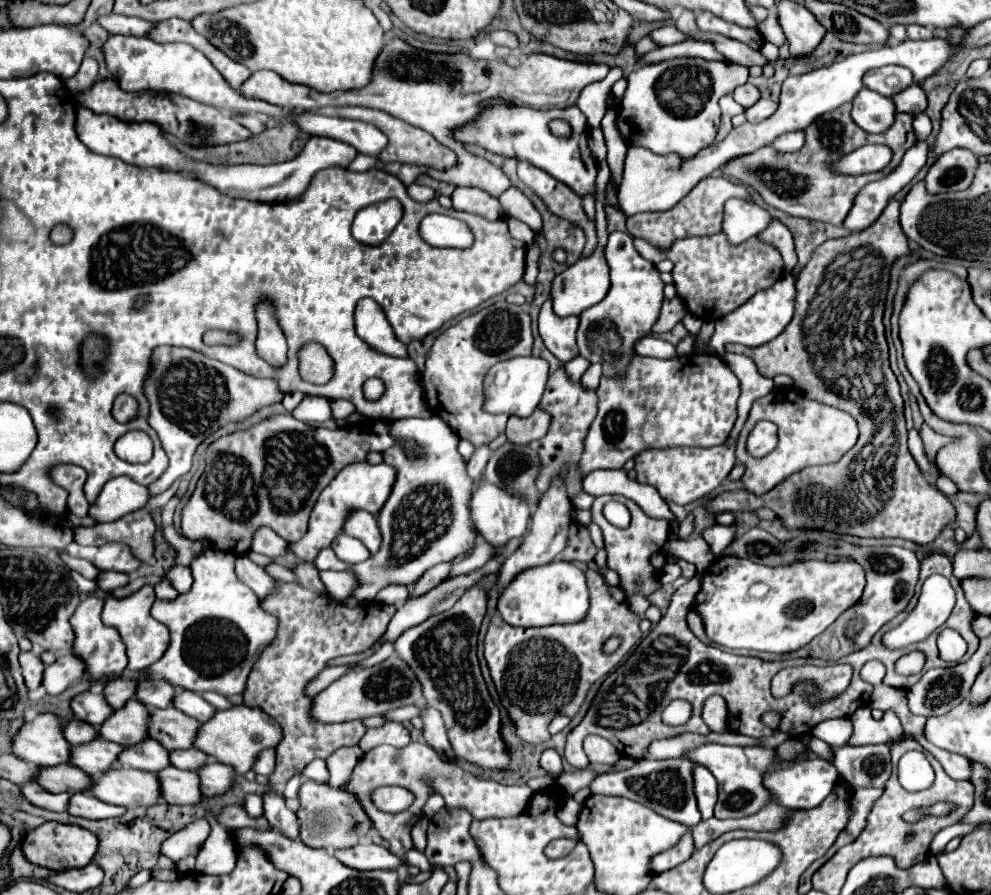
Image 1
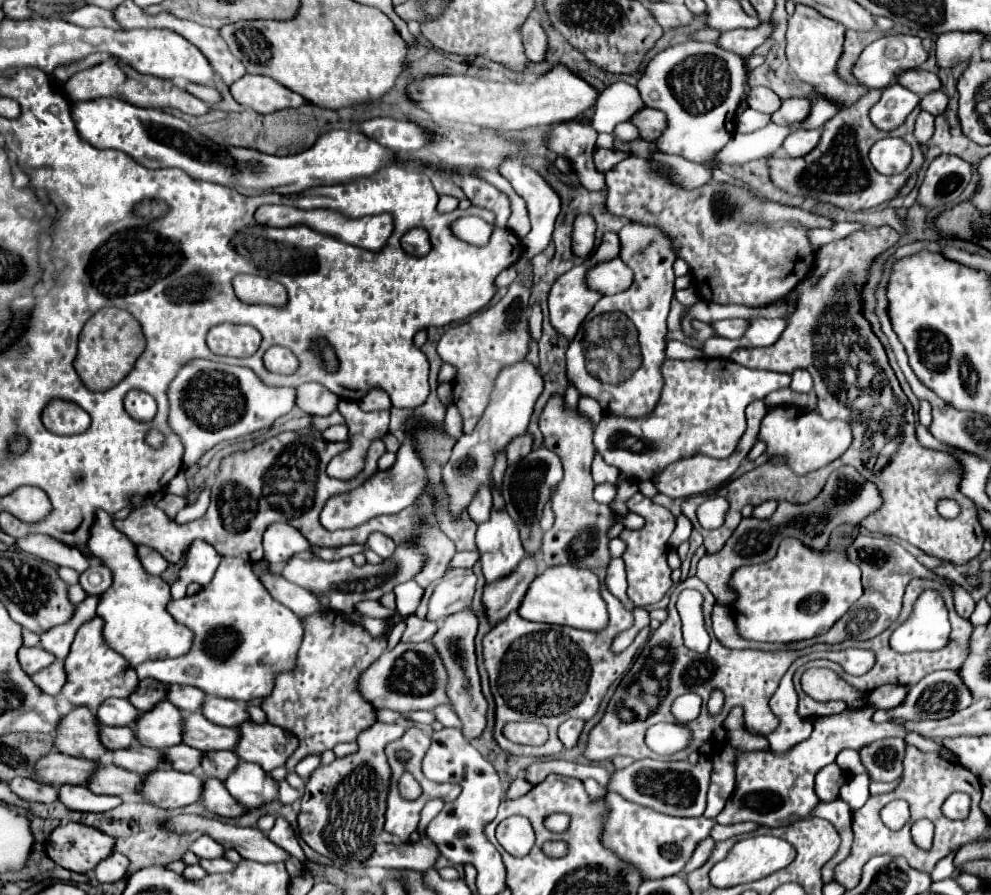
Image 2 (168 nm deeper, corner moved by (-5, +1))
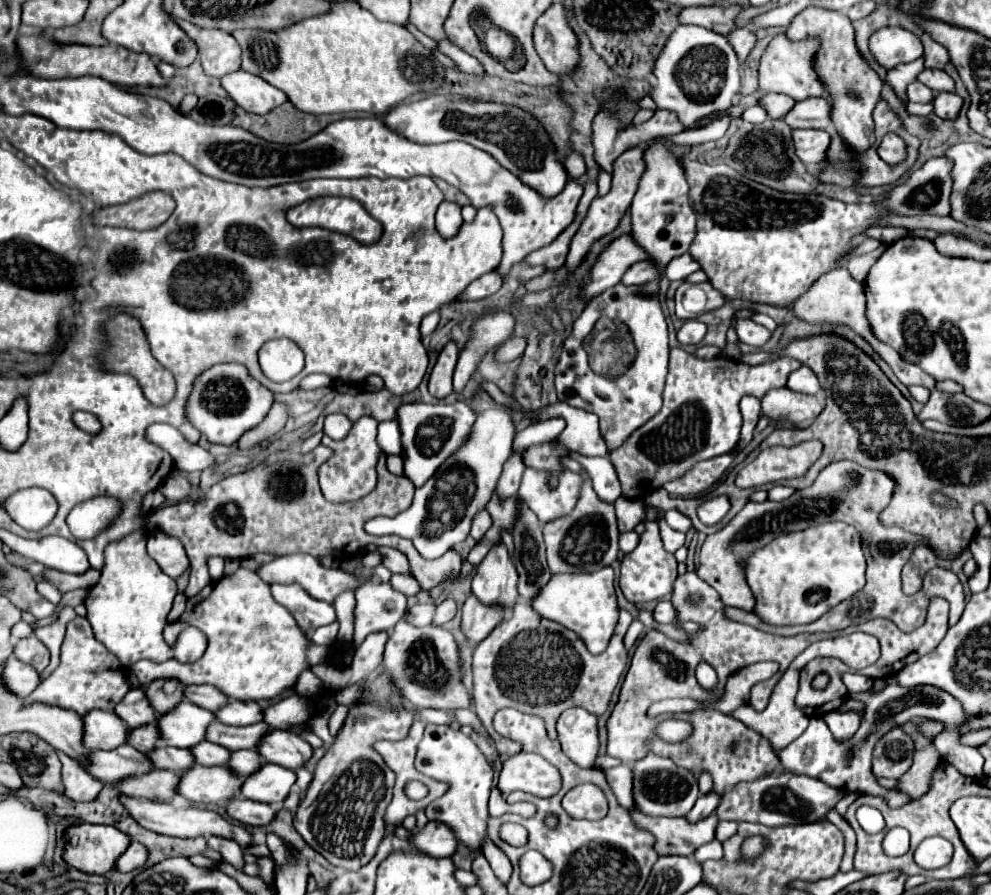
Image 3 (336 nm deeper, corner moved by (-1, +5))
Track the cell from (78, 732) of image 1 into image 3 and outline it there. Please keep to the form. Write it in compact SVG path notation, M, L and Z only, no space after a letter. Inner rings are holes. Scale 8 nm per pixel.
M153 723L131 729L129 739L127 739L127 743L131 747L135 747L137 751L141 751L141 753L149 753L151 749L155 749L157 741L159 741L159 729Z

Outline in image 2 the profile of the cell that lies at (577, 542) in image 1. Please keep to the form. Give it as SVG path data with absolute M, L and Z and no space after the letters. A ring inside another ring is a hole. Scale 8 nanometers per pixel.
M559 395L551 397L547 407L541 413L539 427L543 433L543 445L555 451L561 457L565 477L557 485L557 493L553 495L553 511L555 525L545 531L543 537L543 561L547 567L553 565L577 565L583 569L607 567L611 561L609 555L609 529L615 525L615 517L609 505L601 505L593 499L593 477L591 477L591 461L595 457L593 447L593 425L589 419L583 419L577 409L567 411L563 399Z

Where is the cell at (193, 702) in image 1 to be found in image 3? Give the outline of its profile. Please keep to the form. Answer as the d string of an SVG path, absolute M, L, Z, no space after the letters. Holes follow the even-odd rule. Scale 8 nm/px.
M229 699L227 705L215 711L215 717L225 725L253 725L263 719L263 709L253 701Z

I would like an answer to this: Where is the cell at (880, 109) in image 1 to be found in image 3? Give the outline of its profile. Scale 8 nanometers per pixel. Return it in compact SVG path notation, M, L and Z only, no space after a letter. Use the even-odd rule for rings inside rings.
M913 81L909 87L907 87L907 101L909 103L931 103L935 97L935 93L925 87L923 83L919 81Z

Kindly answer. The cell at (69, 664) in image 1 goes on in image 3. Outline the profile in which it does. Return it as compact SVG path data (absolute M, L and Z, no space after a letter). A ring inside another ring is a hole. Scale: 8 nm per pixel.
M9 657L5 663L5 685L9 685L19 697L29 697L41 683L41 675L27 663Z

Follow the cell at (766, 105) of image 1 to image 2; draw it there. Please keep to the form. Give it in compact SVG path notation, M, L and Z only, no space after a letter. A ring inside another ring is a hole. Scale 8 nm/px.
M793 97L793 99L785 99L781 109L777 113L771 115L771 121L777 125L793 125L793 123L801 123L805 121L805 117L809 115L811 103L805 97Z

